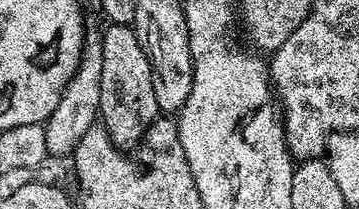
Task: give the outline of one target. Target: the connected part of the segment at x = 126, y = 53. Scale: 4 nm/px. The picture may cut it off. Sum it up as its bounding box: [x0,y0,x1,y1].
[99,25,161,148]

